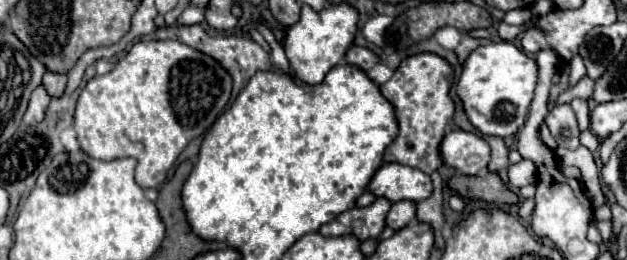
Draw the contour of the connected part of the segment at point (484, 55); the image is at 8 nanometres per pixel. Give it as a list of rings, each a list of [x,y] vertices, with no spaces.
[[[491,42],[487,46],[479,46],[467,56],[461,78],[457,82],[457,96],[463,102],[463,110],[469,122],[483,136],[509,138],[517,134],[527,118],[535,82],[537,64],[533,58],[523,54],[523,50],[511,42]]]

